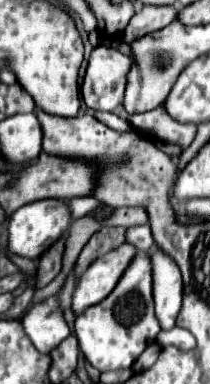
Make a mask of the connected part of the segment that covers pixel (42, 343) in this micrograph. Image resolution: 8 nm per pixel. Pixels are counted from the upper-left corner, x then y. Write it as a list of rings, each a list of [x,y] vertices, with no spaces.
[[[50,297],[38,305],[34,305],[24,317],[22,327],[36,347],[36,351],[50,355],[68,335],[70,329],[62,317],[62,311],[58,309],[56,297]]]

